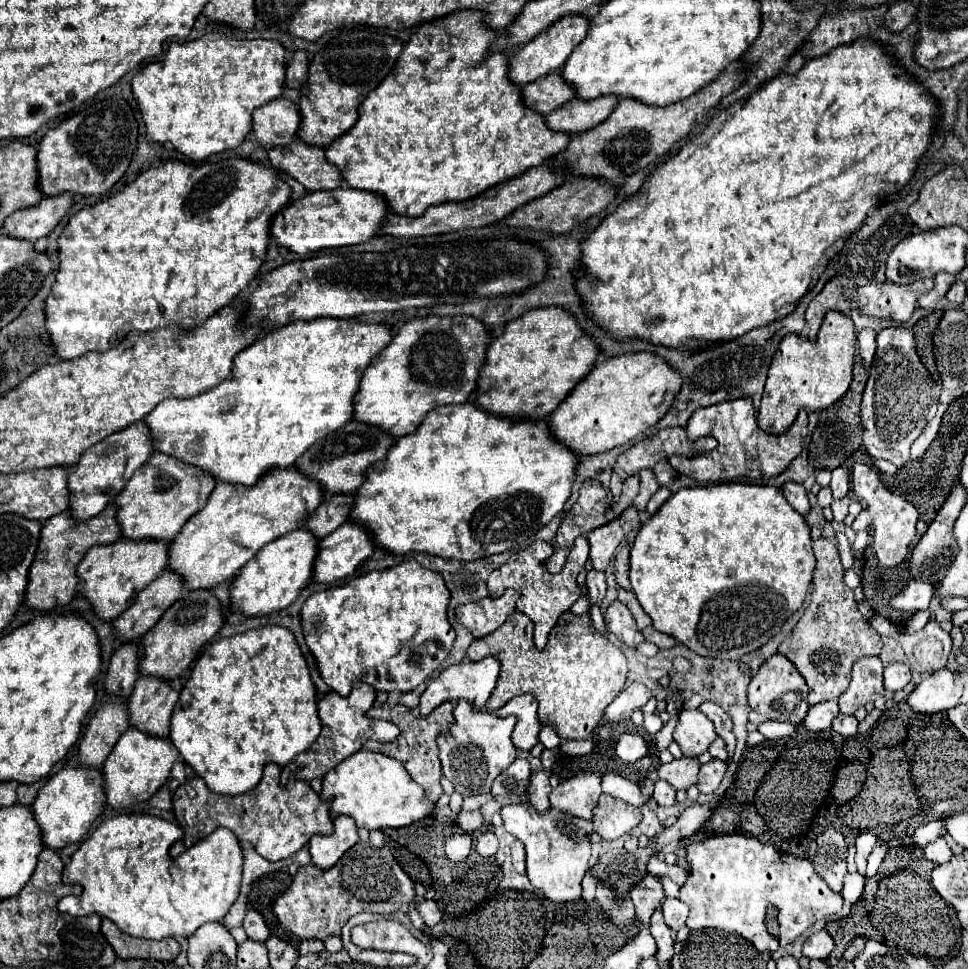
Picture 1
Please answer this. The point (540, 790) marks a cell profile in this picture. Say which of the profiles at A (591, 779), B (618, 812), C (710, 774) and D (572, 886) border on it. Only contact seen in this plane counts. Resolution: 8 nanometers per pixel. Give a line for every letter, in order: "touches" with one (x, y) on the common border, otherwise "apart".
A: touches (549, 798)
B: apart
C: apart
D: touches (538, 812)

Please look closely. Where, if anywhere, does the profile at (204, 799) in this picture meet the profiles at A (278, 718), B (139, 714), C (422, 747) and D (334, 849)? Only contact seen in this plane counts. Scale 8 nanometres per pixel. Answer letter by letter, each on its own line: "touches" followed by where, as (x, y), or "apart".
A: touches (238, 793)
B: apart
C: apart
D: touches (321, 834)

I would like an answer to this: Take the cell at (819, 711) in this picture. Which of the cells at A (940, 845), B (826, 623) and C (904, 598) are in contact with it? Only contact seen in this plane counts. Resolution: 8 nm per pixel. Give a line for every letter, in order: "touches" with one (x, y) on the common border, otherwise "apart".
A: apart
B: touches (824, 701)
C: apart

